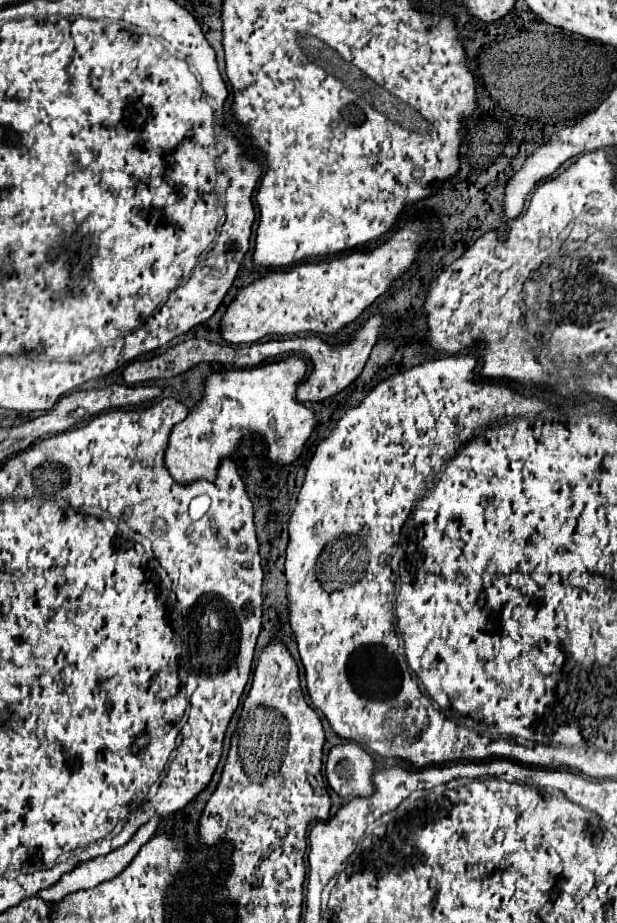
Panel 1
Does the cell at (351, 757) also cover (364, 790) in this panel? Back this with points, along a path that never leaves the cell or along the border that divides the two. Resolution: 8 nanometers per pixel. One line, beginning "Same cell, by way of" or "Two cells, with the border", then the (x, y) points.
Same cell, by way of (358, 774)

